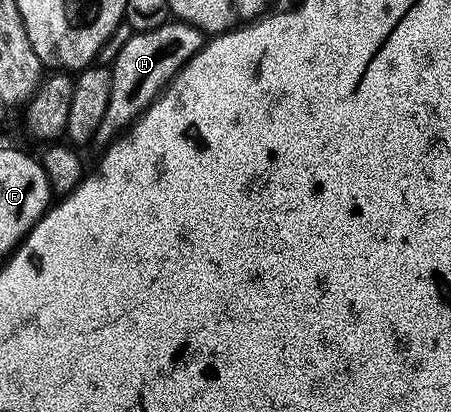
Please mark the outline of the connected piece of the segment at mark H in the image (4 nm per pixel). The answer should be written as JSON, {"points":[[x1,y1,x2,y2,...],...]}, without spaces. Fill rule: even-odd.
{"points":[[170,21,159,25,159,29,138,31,128,37,130,39,118,49,111,62,111,97,107,101,107,113,99,132,100,138,105,138,105,141,112,140,134,123,183,70,185,62,200,53,207,42,205,32,180,21]]}

